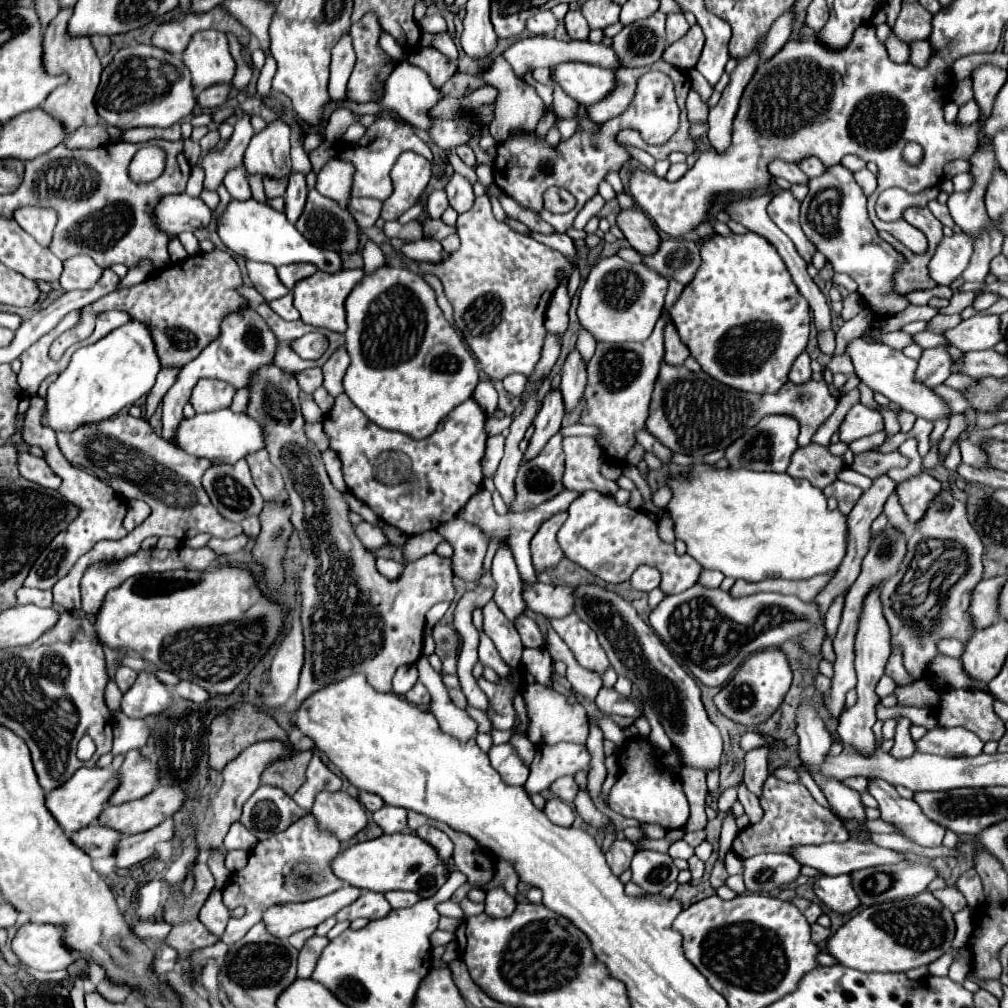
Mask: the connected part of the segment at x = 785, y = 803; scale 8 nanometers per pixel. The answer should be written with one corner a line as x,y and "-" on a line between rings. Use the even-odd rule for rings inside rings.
771,775
765,781
761,805
765,811
763,821
759,821
759,825
749,825
747,829
739,831
737,839
733,841
733,851
741,859
747,859
759,853
787,853
791,845
821,845
829,841
849,839
847,831
841,827
841,821
833,817
827,811
827,807
819,805
809,793
809,789
801,783
787,783

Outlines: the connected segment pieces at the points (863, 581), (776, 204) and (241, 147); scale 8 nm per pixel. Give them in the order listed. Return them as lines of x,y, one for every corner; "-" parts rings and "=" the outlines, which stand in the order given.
887,525
883,531
879,531
871,539
869,553
865,555
863,565
861,565
861,573
859,573
857,581
851,585
851,589
849,589
849,593
845,597
845,609
843,609
841,625
839,625
839,631
837,631
836,637
833,640
833,650
837,653
837,661
833,665
833,669
835,669
833,687
831,687
828,694
824,695
824,701
827,701
829,711
831,711
831,715
835,719
839,717
841,707
845,704
846,694
857,684
855,667
853,667
853,661
855,661
855,635
857,635
857,625
859,625
859,617
861,617
861,611
863,611
865,597
873,589
877,589
881,583
885,583
887,579
891,579
899,571
899,565
901,565
901,561
905,557
905,551
907,551
907,535
905,535
905,531
895,529
891,525
=
781,191
773,197
773,201
767,207
767,213
771,221
795,243
799,255
805,259
807,265
811,265
811,259
815,255
815,245
805,237
801,225
799,225
799,201
793,197
793,193
=
251,115
241,117
235,125
231,139
225,143
225,147
209,151
201,159
201,167
205,171
205,183
203,183
205,189
217,191
217,187
223,183
225,173
243,165
243,153
253,137
253,129
251,129
249,119
251,119

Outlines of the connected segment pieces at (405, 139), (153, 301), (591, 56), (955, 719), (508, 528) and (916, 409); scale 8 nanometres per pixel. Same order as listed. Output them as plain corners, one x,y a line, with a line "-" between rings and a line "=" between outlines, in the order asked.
383,111
379,113
379,119
367,129
365,137
347,143
345,147
341,147
341,153
337,155
339,159
347,159
355,165
355,179
353,179
353,191
351,195
353,197
375,197
379,201
385,201
391,193
393,193
393,187
391,187
391,177
389,177
389,171
393,167
393,163
397,161
397,157
403,153
403,151
415,151
419,155
423,155
425,159
433,159
433,153
431,149
427,147
425,141
421,141
413,127
409,123
397,123
391,119
389,111
=
215,249
211,253
199,253
179,263
171,263
163,269
153,271
143,283
117,289
115,293
109,293
107,297
81,309
79,325
65,331
53,341
49,357
53,361
59,361
71,345
87,339
93,333
99,313
119,309
127,311
133,319
143,319
149,325
161,365
187,363
207,347
207,341
215,341
223,317
231,313
231,309
241,309
245,305
245,299
235,291
239,285
243,285
239,265
229,253
221,249
=
533,35
533,37
525,37
515,41
505,53
503,57
507,59
507,63
513,67
515,75
521,77
523,73
537,69
537,67
553,67
559,65
563,61
583,61
583,63
597,63
597,65
613,65
613,69
617,69
617,59
613,49
601,45
601,43
589,43
589,41
559,41
553,37
545,37
545,35
=
945,689
937,721
941,727
965,727
981,741
999,741
1007,731
993,711
993,697
979,689
=
481,489
481,491
475,493
475,495
467,501
467,505
459,511
459,517
463,517
465,521
471,521
471,523
475,523
475,525
479,525
479,527
489,535
489,539
497,537
499,541
507,541
507,545
511,545
511,549
513,549
515,563
517,563
517,567
519,567
521,579
523,579
523,581
531,581
531,583
535,583
537,577
535,577
535,569
533,569
533,563
531,563
529,541
533,539
533,533
541,527
543,521
547,521
547,519
553,517
555,513
567,511
569,505
571,505
577,497
579,497
577,491
569,491
569,489
565,489
565,491
561,491
559,495
555,495
555,497
551,497
549,501
545,501
543,505
537,505
537,507
533,507
533,509
529,509
529,511
523,511
523,513
509,513
507,517
499,517
499,515
495,513
495,509
493,509
491,493
489,493
487,489
=
857,337
847,343
845,353
851,357
851,363
855,367
855,375
867,387
871,387
877,393
883,393
889,401
899,403
905,411
911,411
917,417
925,417
929,421
935,421
935,419
945,417
949,413
949,409
941,397
937,397
929,387
925,387
913,379
915,369
917,369
917,361
905,357
901,351
897,351
889,345
883,345
883,343
867,341
865,337

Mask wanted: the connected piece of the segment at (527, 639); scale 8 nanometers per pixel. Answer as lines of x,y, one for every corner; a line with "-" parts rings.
523,613
521,617
515,619
515,627
523,641
523,647
545,647
545,633
539,629
537,621

